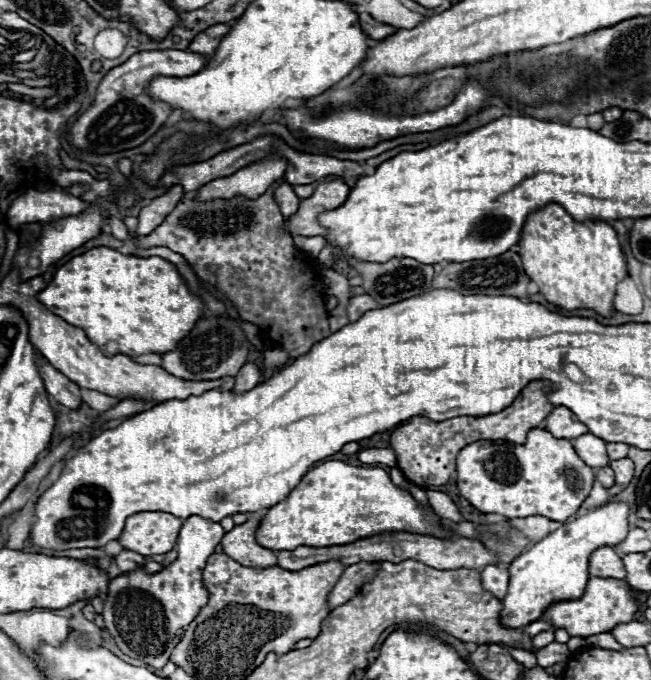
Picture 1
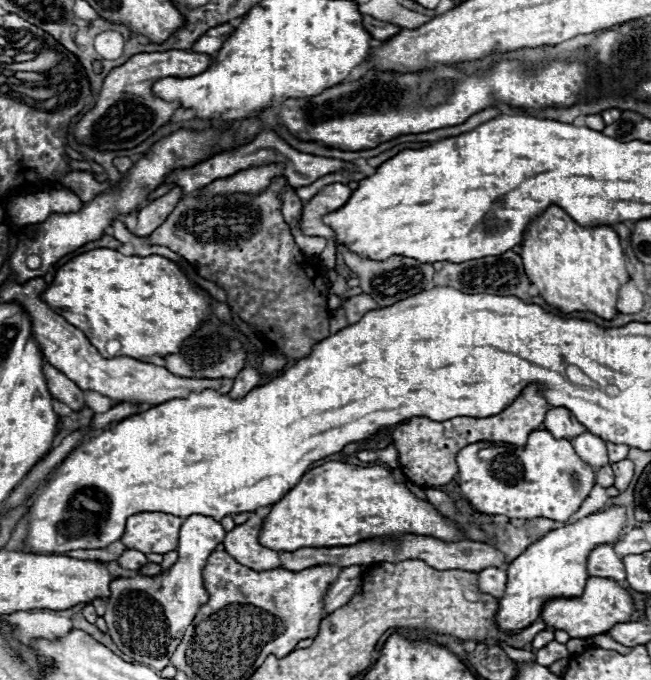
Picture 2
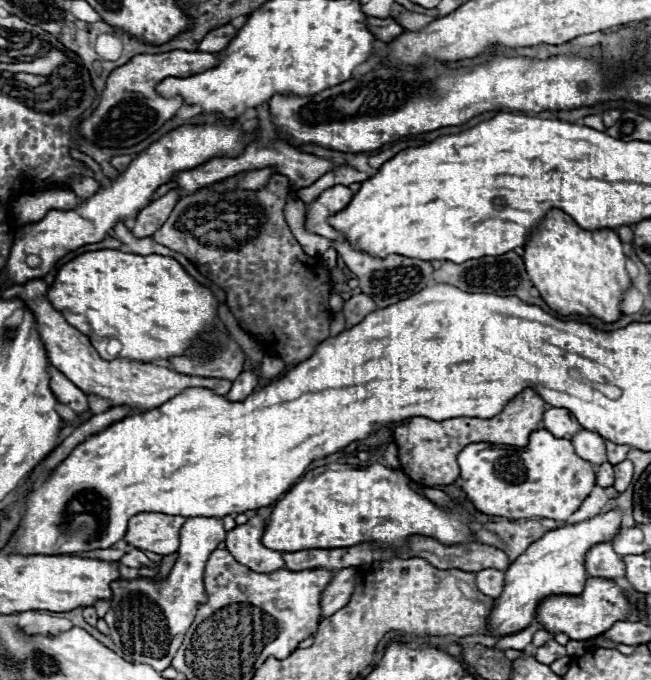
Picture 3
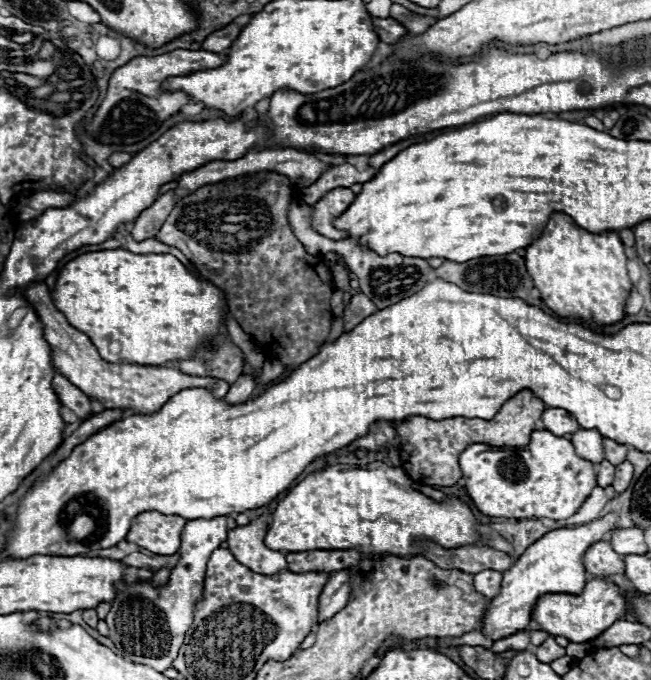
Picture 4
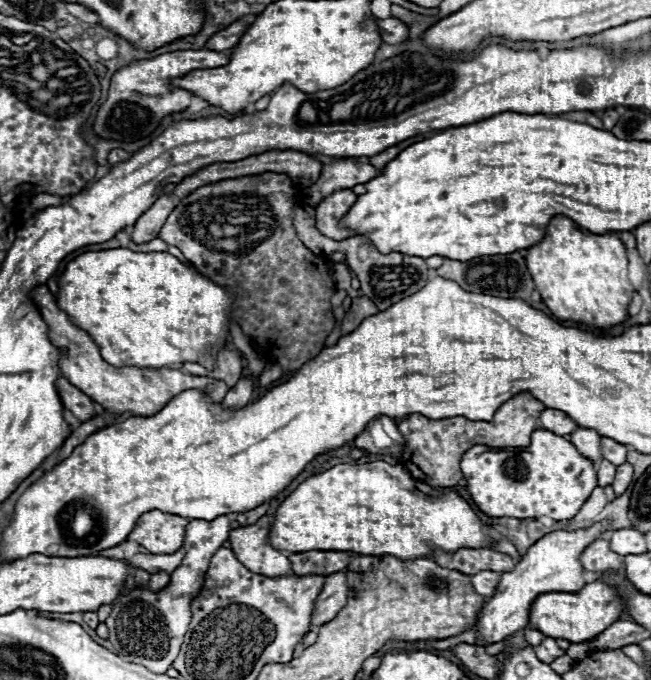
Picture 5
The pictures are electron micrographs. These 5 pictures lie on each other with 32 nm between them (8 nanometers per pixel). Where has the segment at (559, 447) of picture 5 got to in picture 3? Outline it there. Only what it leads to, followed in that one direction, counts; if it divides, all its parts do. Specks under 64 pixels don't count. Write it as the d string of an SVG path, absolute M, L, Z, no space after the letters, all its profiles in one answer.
M548 430L532 432L530 442L522 448L508 446L508 444L490 444L488 448L480 450L480 442L470 444L458 454L458 464L460 464L460 478L464 480L462 490L466 492L468 500L474 504L474 508L480 510L482 514L506 516L510 520L550 518L550 520L564 522L580 508L580 504L586 500L586 496L596 486L594 466L576 456L570 440L554 438Z

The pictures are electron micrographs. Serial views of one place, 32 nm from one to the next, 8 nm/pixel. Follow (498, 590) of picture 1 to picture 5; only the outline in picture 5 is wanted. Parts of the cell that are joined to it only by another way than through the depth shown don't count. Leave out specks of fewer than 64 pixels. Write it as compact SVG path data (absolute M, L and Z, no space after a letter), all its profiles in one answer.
M482 570L478 574L472 576L472 586L478 594L490 598L496 594L496 588L498 588L498 582L500 582L500 574L498 572L492 572L492 570Z

